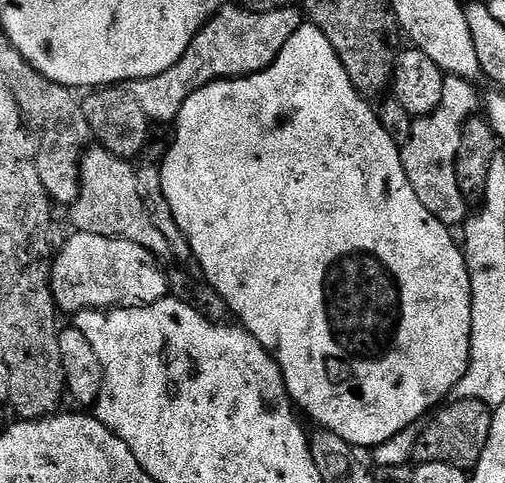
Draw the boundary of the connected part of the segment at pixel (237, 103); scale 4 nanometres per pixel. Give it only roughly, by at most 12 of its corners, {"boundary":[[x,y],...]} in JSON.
{"boundary":[[304,22],[159,184],[294,407],[386,446],[471,279]]}

